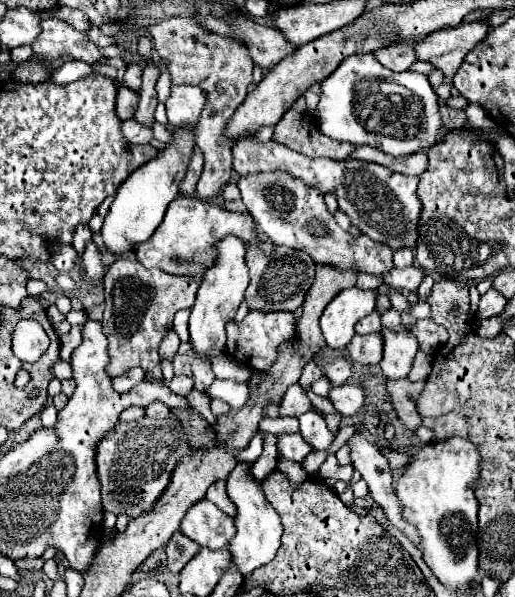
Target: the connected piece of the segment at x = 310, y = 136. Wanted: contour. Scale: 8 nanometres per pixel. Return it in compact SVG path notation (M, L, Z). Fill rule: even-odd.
M299 97L293 107L283 115L283 119L275 125L273 141L287 145L289 149L299 151L311 159L329 157L345 161L355 151L355 145L333 141L317 129L315 117L305 107L305 97Z

